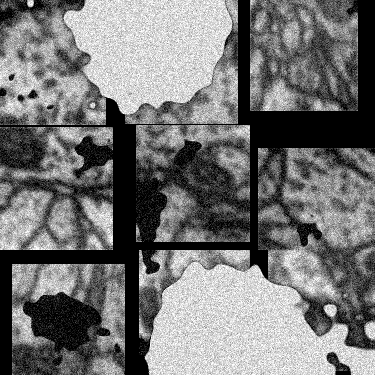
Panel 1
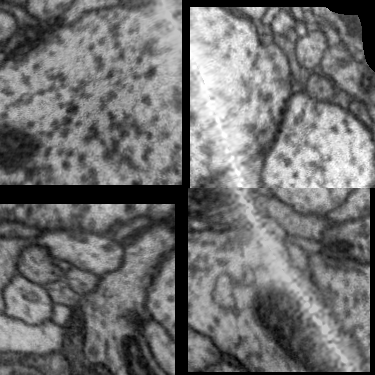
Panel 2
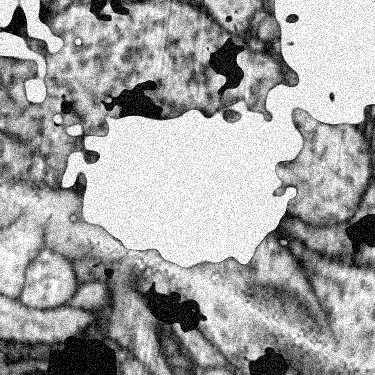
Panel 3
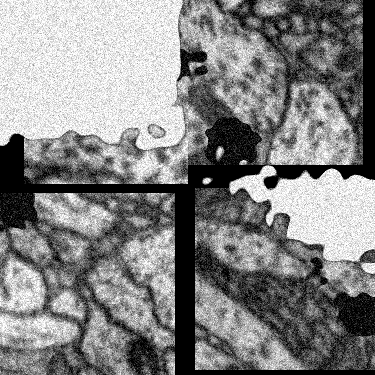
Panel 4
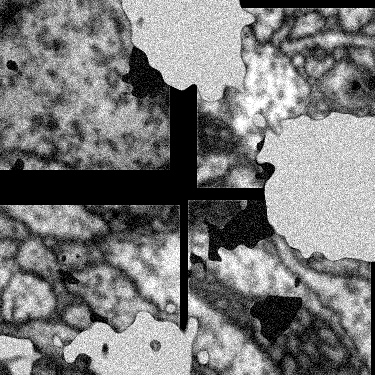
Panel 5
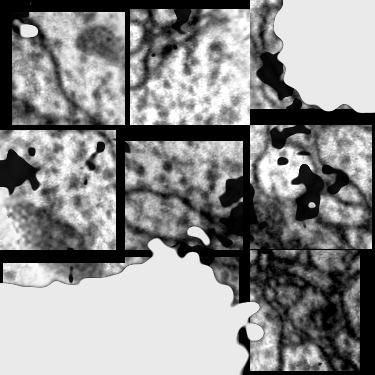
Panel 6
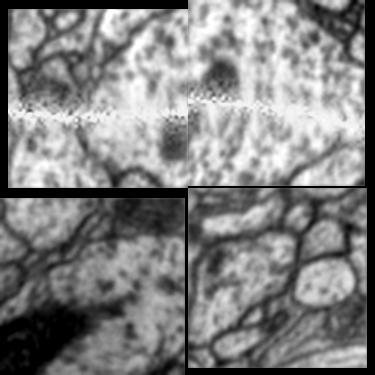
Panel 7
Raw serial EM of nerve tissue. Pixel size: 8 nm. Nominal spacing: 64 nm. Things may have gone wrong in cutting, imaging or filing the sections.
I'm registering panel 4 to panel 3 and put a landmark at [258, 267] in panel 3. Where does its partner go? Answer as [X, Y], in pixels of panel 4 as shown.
[259, 263]

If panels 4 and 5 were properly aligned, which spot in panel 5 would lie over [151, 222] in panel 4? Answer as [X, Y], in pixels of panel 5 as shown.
[150, 232]

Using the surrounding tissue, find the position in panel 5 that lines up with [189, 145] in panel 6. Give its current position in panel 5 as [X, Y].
[49, 104]

